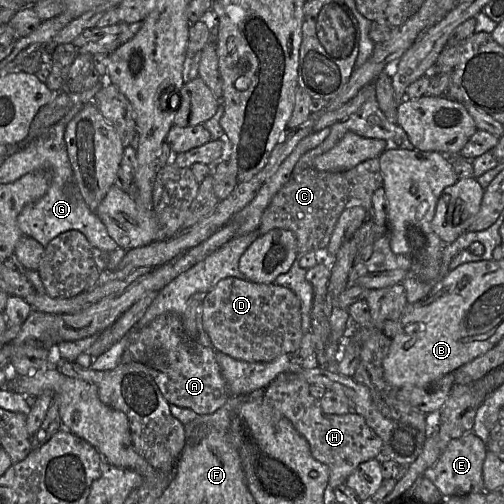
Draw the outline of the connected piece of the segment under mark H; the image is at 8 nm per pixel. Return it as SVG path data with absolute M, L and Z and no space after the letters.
M282 373L264 389L264 401L287 418L307 440L312 456L329 468L328 485L334 490L345 484L358 465L381 457L383 442L355 412L345 415L326 414L318 399L309 391L310 385L298 374Z

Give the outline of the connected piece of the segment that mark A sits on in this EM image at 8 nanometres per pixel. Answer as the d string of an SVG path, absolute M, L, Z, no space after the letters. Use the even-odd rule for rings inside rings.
M164 313L128 334L128 345L121 364L137 364L149 374L170 405L191 409L199 416L211 415L224 406L230 397L215 351L186 334L181 316Z

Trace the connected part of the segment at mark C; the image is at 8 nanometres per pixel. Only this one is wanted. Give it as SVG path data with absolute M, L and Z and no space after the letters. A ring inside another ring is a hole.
M378 157L365 160L342 172L306 168L291 176L274 195L263 212L259 226L260 235L273 229L290 230L297 239L299 255L309 251L324 253L343 210L351 205L361 205L367 211L367 218L371 218L372 195L380 187L383 187L383 176Z

